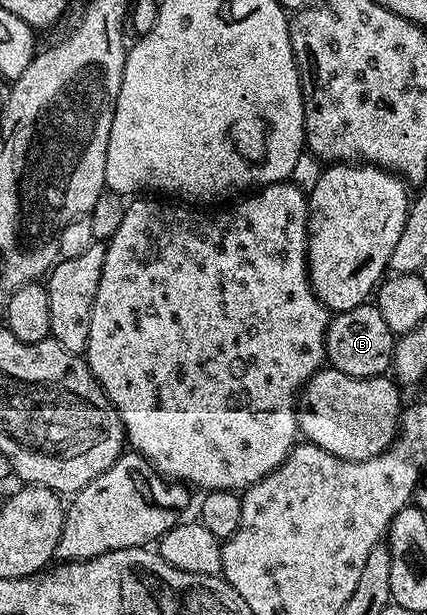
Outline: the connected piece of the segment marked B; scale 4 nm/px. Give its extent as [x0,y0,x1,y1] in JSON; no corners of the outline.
[325,303,395,377]

